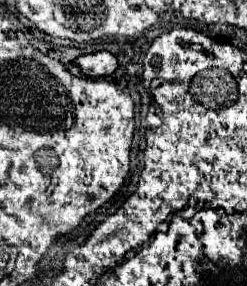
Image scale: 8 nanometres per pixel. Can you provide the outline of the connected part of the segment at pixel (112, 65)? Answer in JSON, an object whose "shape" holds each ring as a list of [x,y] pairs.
{"shape":[[[95,52],[79,56],[77,60],[79,70],[89,78],[103,78],[117,70],[117,58],[111,52]]]}

